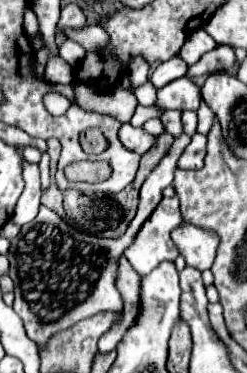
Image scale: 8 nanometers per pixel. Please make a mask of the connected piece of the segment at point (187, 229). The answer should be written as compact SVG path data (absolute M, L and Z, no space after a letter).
M183 221L183 225L173 229L171 237L189 267L205 271L213 265L219 247L219 235L215 231Z

